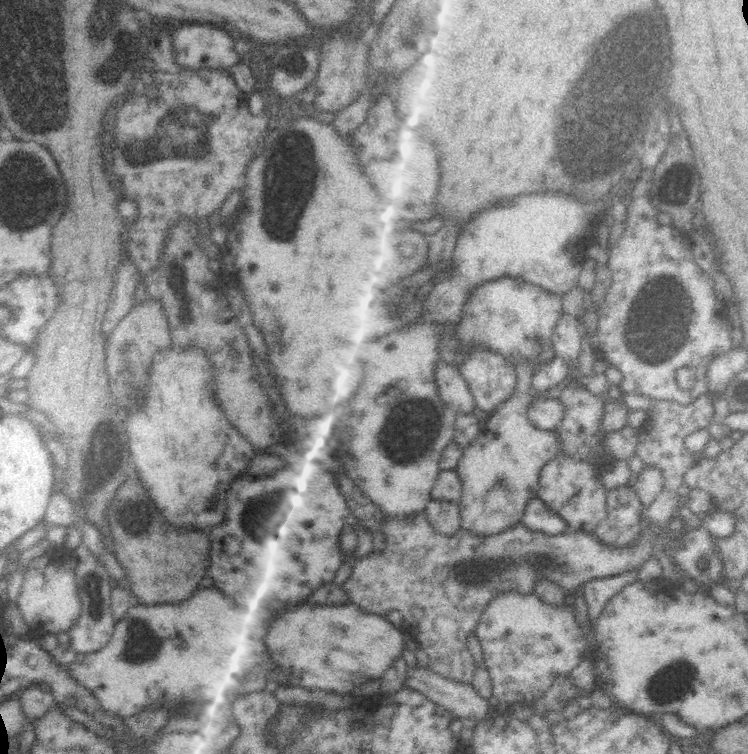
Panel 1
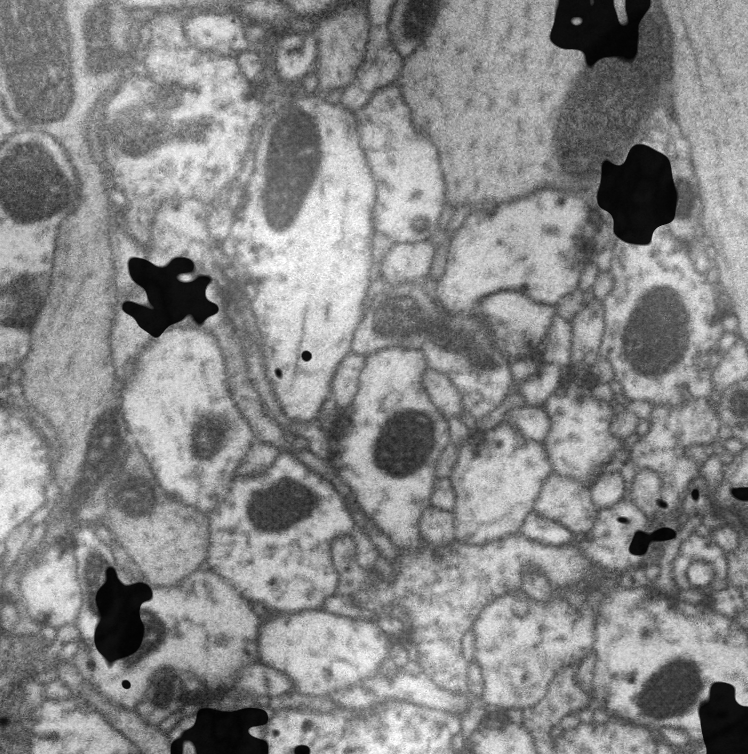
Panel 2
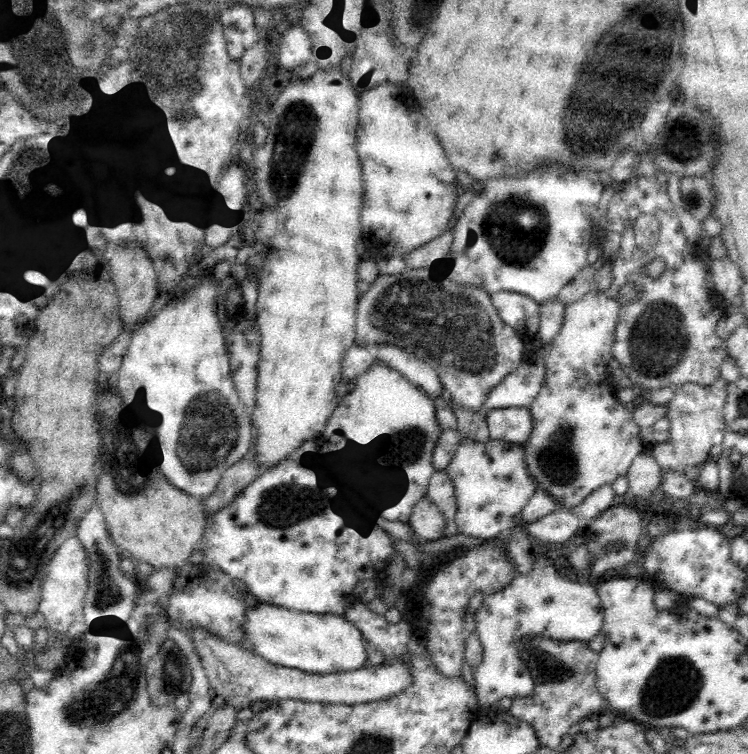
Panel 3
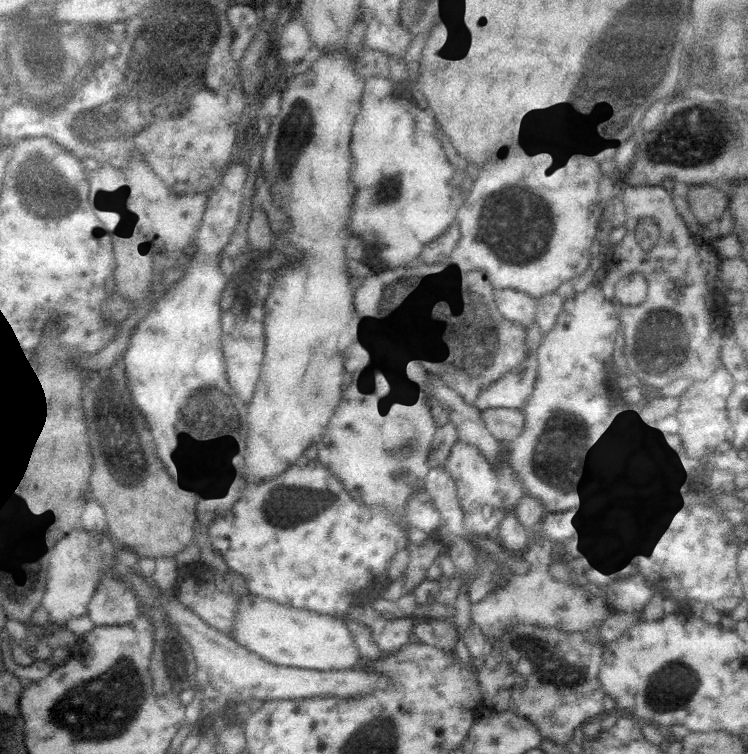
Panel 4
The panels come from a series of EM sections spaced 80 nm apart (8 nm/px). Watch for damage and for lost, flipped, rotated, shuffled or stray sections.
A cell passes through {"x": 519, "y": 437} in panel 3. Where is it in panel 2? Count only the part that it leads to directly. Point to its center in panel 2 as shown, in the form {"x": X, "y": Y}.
{"x": 533, "y": 423}

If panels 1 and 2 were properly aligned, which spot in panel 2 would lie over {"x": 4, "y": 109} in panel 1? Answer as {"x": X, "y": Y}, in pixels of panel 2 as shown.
{"x": 7, "y": 99}

